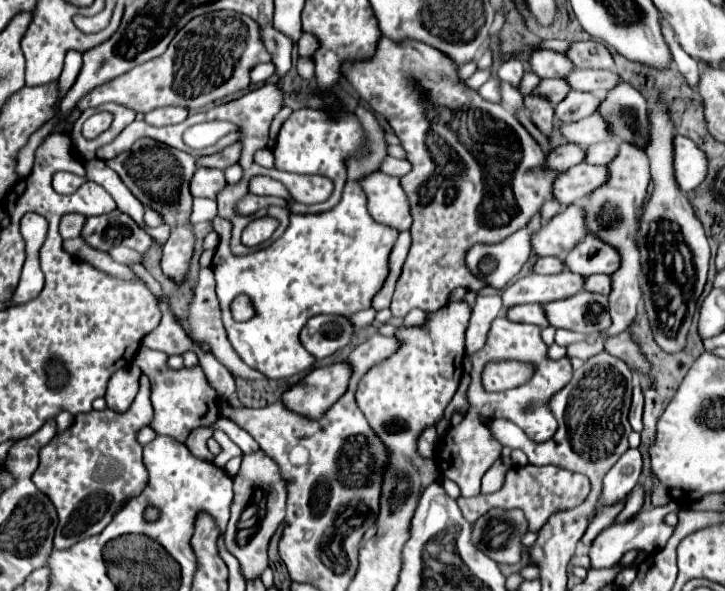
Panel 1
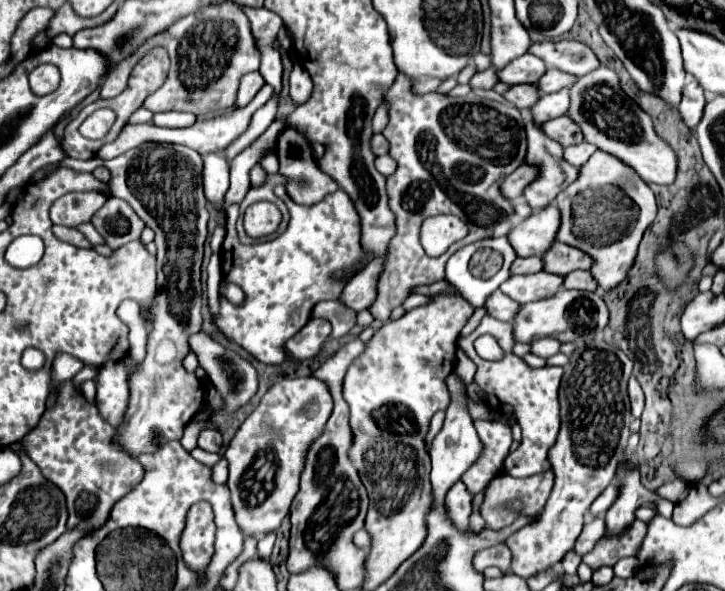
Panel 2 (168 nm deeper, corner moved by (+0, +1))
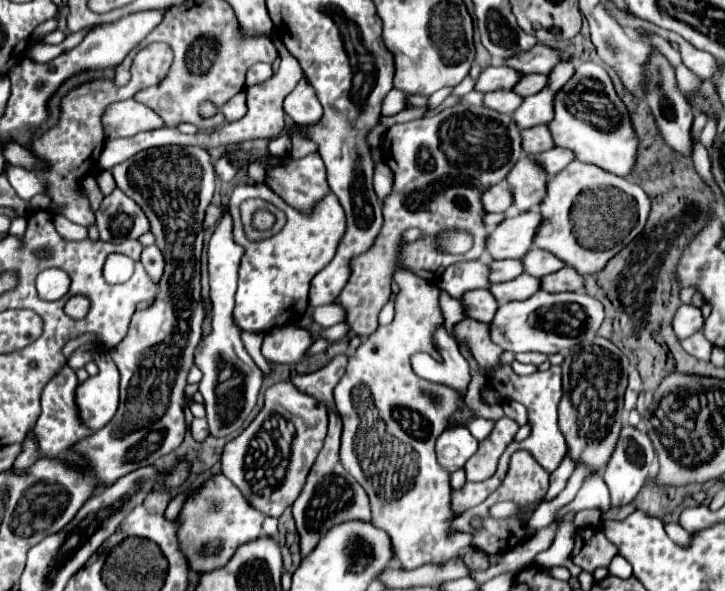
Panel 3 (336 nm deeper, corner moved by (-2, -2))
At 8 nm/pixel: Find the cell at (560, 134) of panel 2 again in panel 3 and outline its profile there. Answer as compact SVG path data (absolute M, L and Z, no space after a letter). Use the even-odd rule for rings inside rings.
M538 125L522 131L522 147L528 155L538 155L542 151L554 149L554 139L550 135L548 125Z

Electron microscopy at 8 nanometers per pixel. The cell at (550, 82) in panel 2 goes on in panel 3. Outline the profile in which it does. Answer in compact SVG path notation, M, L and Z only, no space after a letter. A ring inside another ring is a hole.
M524 75L514 87L514 91L522 97L530 97L542 91L542 87L546 87L546 75Z

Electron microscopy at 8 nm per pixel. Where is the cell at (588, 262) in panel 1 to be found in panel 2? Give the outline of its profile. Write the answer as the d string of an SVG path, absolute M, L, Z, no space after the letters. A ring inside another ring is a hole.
M554 242L548 252L542 256L544 268L550 274L558 274L558 276L566 276L572 270L588 270L592 266L592 258L584 256L584 252L580 252L578 248L572 248L568 244L560 244Z

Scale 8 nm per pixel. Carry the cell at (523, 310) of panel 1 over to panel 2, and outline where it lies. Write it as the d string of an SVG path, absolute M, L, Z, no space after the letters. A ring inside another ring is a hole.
M498 290L498 292L492 292L492 294L486 298L484 308L486 308L488 316L508 322L508 320L512 320L512 312L516 312L516 308L520 308L520 304L512 302L508 296L504 296L504 294Z

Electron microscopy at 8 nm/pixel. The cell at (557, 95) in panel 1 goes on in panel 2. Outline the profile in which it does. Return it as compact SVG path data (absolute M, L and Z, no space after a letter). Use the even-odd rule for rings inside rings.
M520 84L520 88L508 88L504 92L504 98L518 110L532 108L532 104L538 100L538 88L534 84Z

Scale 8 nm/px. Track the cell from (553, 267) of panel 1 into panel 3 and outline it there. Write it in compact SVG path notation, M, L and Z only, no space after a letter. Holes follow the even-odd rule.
M492 261L490 263L490 281L492 283L504 283L504 281L512 281L518 275L522 275L522 263L520 261Z

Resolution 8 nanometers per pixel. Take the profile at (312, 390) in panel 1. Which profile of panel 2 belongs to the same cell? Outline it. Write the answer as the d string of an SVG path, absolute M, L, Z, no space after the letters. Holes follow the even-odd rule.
M308 376L308 378L284 378L268 388L262 402L256 410L242 422L234 438L228 442L224 450L224 458L228 460L228 488L232 492L232 508L236 514L236 522L240 524L246 536L266 536L280 528L282 518L288 514L288 508L298 492L300 474L304 470L306 452L312 442L322 434L326 420L332 412L332 396L324 382Z

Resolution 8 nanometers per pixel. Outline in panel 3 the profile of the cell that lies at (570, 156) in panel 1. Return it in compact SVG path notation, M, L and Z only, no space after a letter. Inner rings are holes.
M498 183L498 185L490 187L482 195L482 203L484 203L484 211L488 211L488 213L508 211L510 209L510 185Z

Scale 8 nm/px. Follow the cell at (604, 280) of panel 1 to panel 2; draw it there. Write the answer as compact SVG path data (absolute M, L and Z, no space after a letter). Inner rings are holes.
M574 270L568 276L564 276L562 288L576 288L576 290L596 290L596 280L592 280L592 274L586 270Z

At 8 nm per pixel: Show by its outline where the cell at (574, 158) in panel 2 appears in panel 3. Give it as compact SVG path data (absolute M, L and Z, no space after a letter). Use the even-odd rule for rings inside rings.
M558 147L558 149L550 149L550 151L544 151L542 155L536 155L538 161L542 163L542 167L548 171L548 175L556 175L558 171L562 171L568 163L574 161L574 153L572 151L566 151L564 147Z

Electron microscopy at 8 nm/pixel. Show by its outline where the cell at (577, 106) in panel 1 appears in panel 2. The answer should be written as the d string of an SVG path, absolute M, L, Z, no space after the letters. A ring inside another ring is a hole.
M562 88L554 94L544 94L538 102L530 108L534 124L544 124L546 120L564 116L568 112L568 88Z

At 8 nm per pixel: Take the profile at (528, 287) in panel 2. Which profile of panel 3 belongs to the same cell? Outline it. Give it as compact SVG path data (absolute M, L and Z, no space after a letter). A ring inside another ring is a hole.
M524 273L514 281L506 281L506 283L498 283L494 287L490 287L490 293L498 299L498 303L508 303L508 301L528 299L538 289L542 289L540 279L534 279L532 275Z

